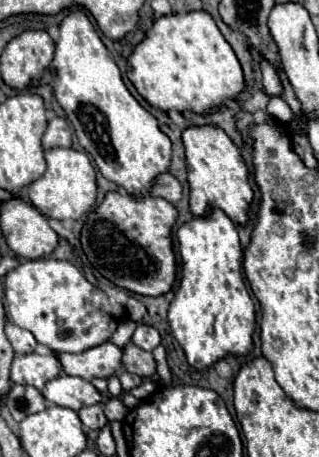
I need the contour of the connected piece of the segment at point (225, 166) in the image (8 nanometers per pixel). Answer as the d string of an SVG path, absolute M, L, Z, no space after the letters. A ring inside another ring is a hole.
M213 125L189 127L183 131L183 145L187 157L189 185L191 185L191 211L195 217L207 217L213 209L221 209L233 223L249 223L249 207L253 203L253 185L249 181L249 167L241 151L225 135L223 129Z

